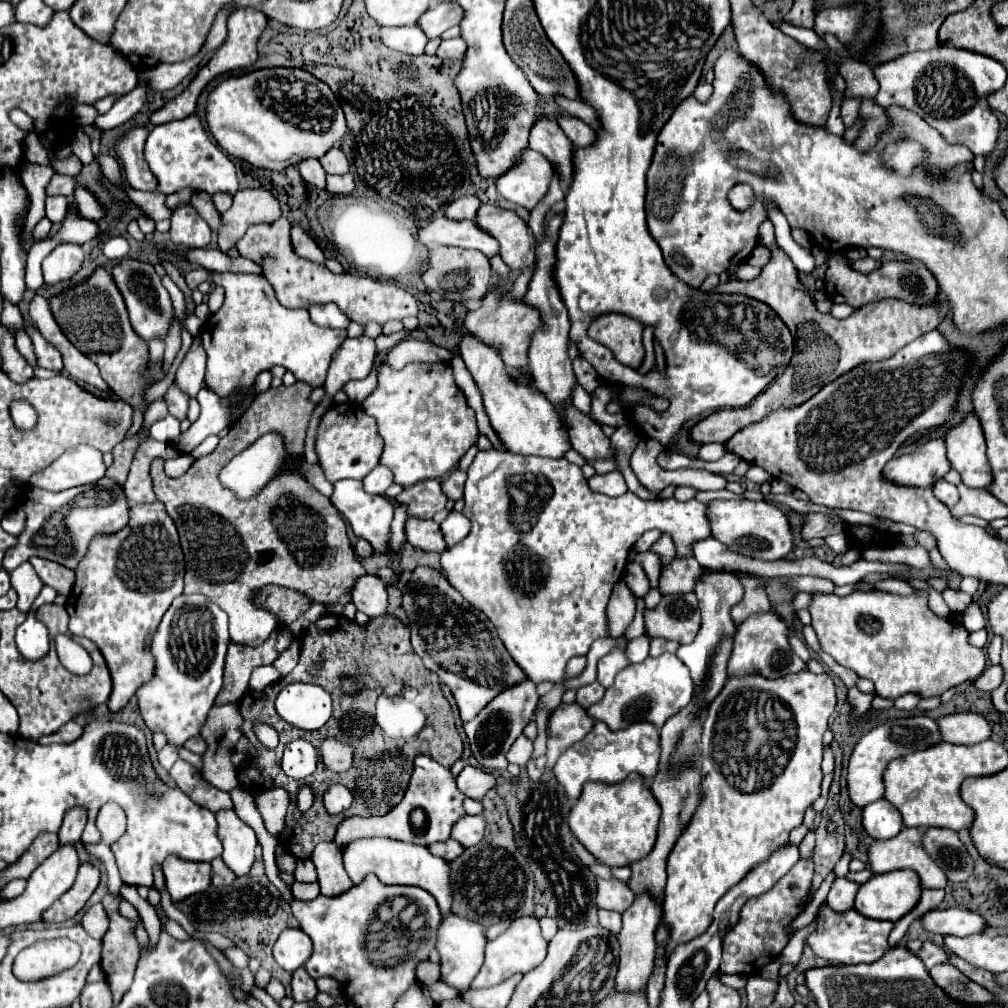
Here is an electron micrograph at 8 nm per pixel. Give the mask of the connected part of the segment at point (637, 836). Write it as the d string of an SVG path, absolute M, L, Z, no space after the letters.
M628 775L618 785L586 783L580 799L570 811L570 829L576 839L604 865L626 867L632 861L644 859L656 839L660 821L660 807L652 791L644 785L640 775Z

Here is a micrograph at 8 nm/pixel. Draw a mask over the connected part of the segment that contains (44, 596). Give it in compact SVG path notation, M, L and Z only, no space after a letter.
M44 585L42 591L40 591L40 595L38 595L38 599L34 601L34 605L32 605L32 609L30 609L30 615L34 615L34 611L36 611L40 605L44 605L44 603L52 603L54 597L56 597L56 591Z

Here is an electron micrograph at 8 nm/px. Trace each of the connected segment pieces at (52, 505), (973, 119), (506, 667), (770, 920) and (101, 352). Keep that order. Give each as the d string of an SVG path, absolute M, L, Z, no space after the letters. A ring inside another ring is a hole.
M102 477L96 483L72 487L60 493L44 491L30 485L26 497L26 529L18 535L18 545L10 549L4 557L4 569L8 573L12 573L32 555L62 563L64 567L74 571L78 563L86 557L88 547L96 535L112 535L126 527L130 519L130 501L124 493L124 487L110 477Z
M934 47L874 65L874 73L880 83L874 99L882 107L900 105L920 115L948 143L968 147L974 157L988 157L996 149L1000 123L986 101L1006 81L1006 69L996 59L972 51Z
M418 567L400 589L404 591L402 607L410 617L412 647L424 665L450 687L462 721L474 719L490 699L528 679L506 651L490 619L464 601L440 571Z
M798 861L784 875L784 879L778 881L778 887L774 887L774 891L768 891L768 895L762 895L762 899L750 899L750 903L742 907L738 927L734 927L734 931L730 931L724 939L724 953L720 963L722 973L756 975L764 965L772 963L784 951L784 947L792 937L788 927L802 913L806 905L806 895L810 893L812 875L814 875L814 863Z
M100 265L82 283L72 285L66 291L50 297L50 311L56 323L60 325L62 333L68 337L68 341L98 365L102 379L106 379L112 391L120 399L130 401L134 409L146 411L148 403L144 399L144 393L152 385L144 377L150 367L148 343L132 331L124 299L110 271ZM128 379L130 379L130 391L128 391Z

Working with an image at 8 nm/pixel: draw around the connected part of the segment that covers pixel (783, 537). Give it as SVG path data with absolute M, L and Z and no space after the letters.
M714 499L706 503L706 517L710 521L712 537L726 545L730 551L762 561L778 561L784 559L792 551L792 535L786 515L764 501L724 501Z

